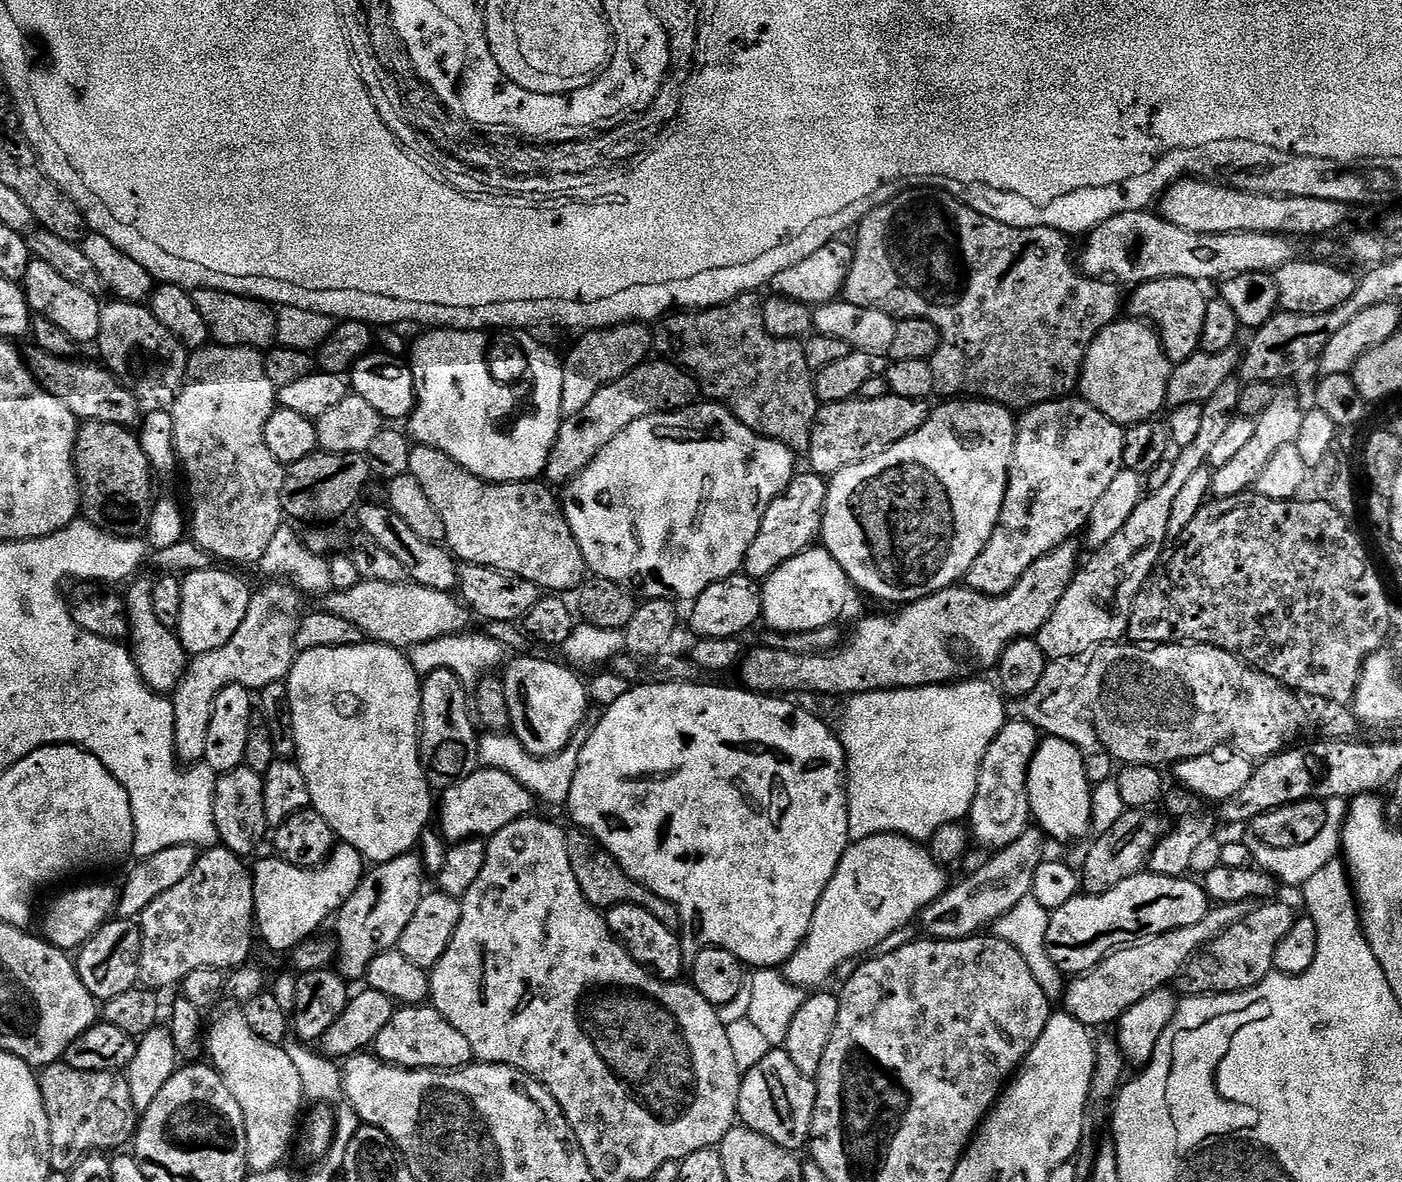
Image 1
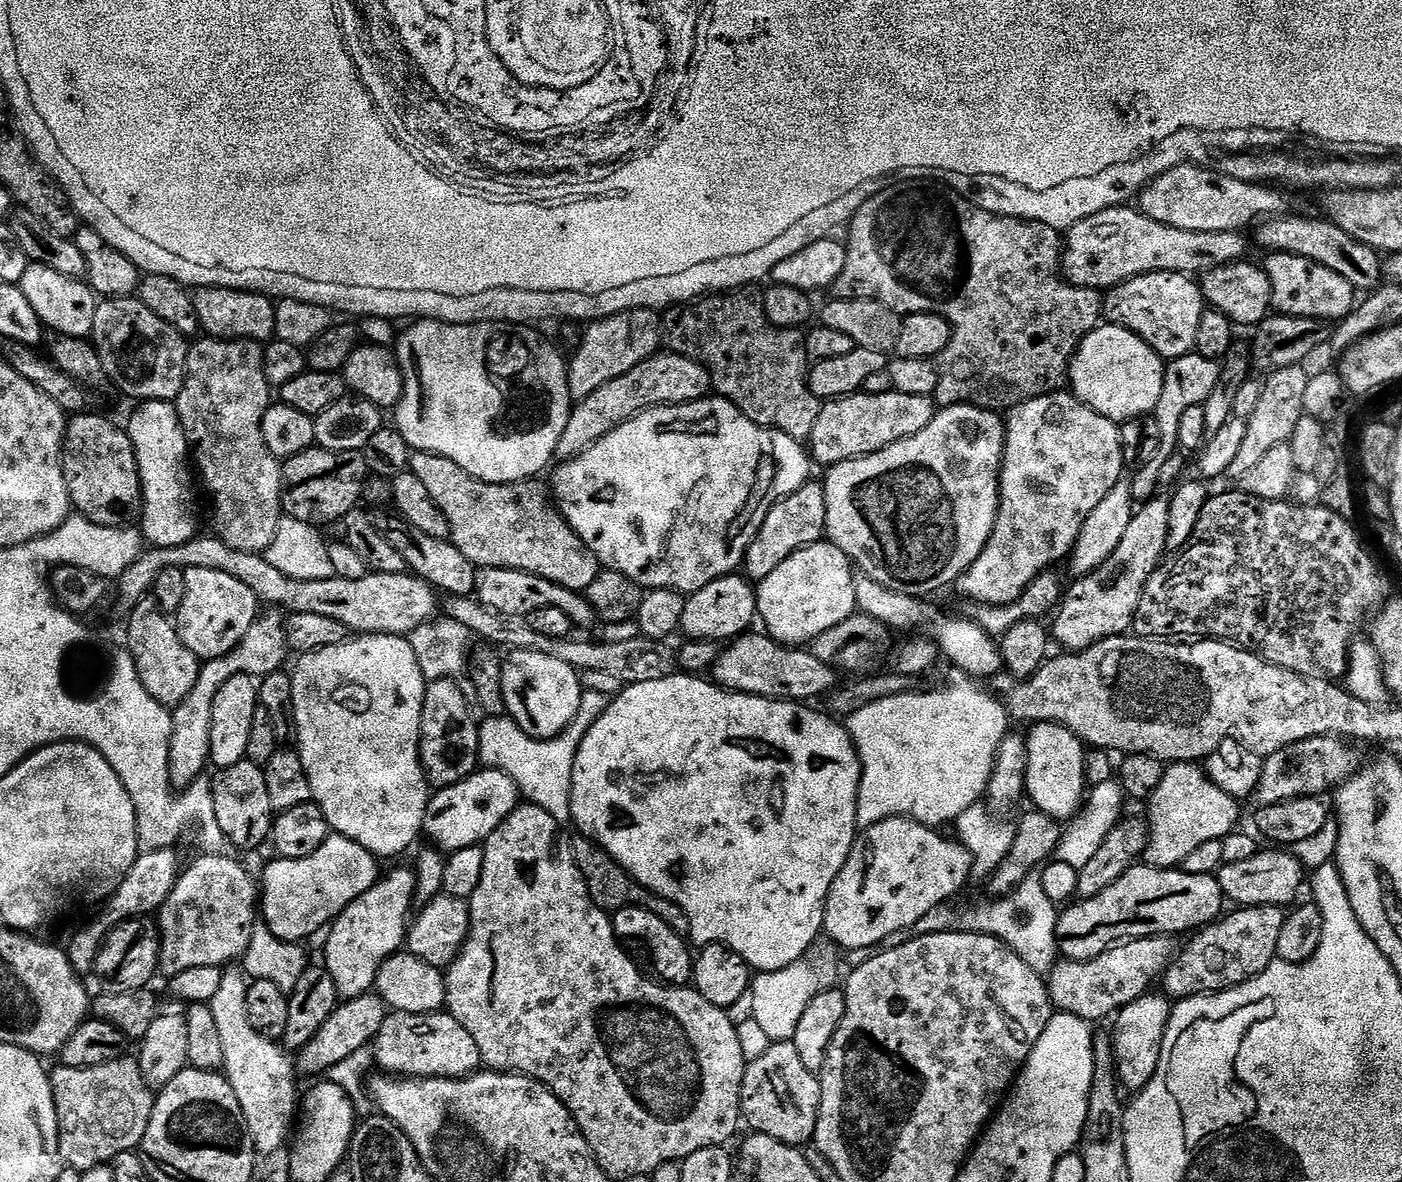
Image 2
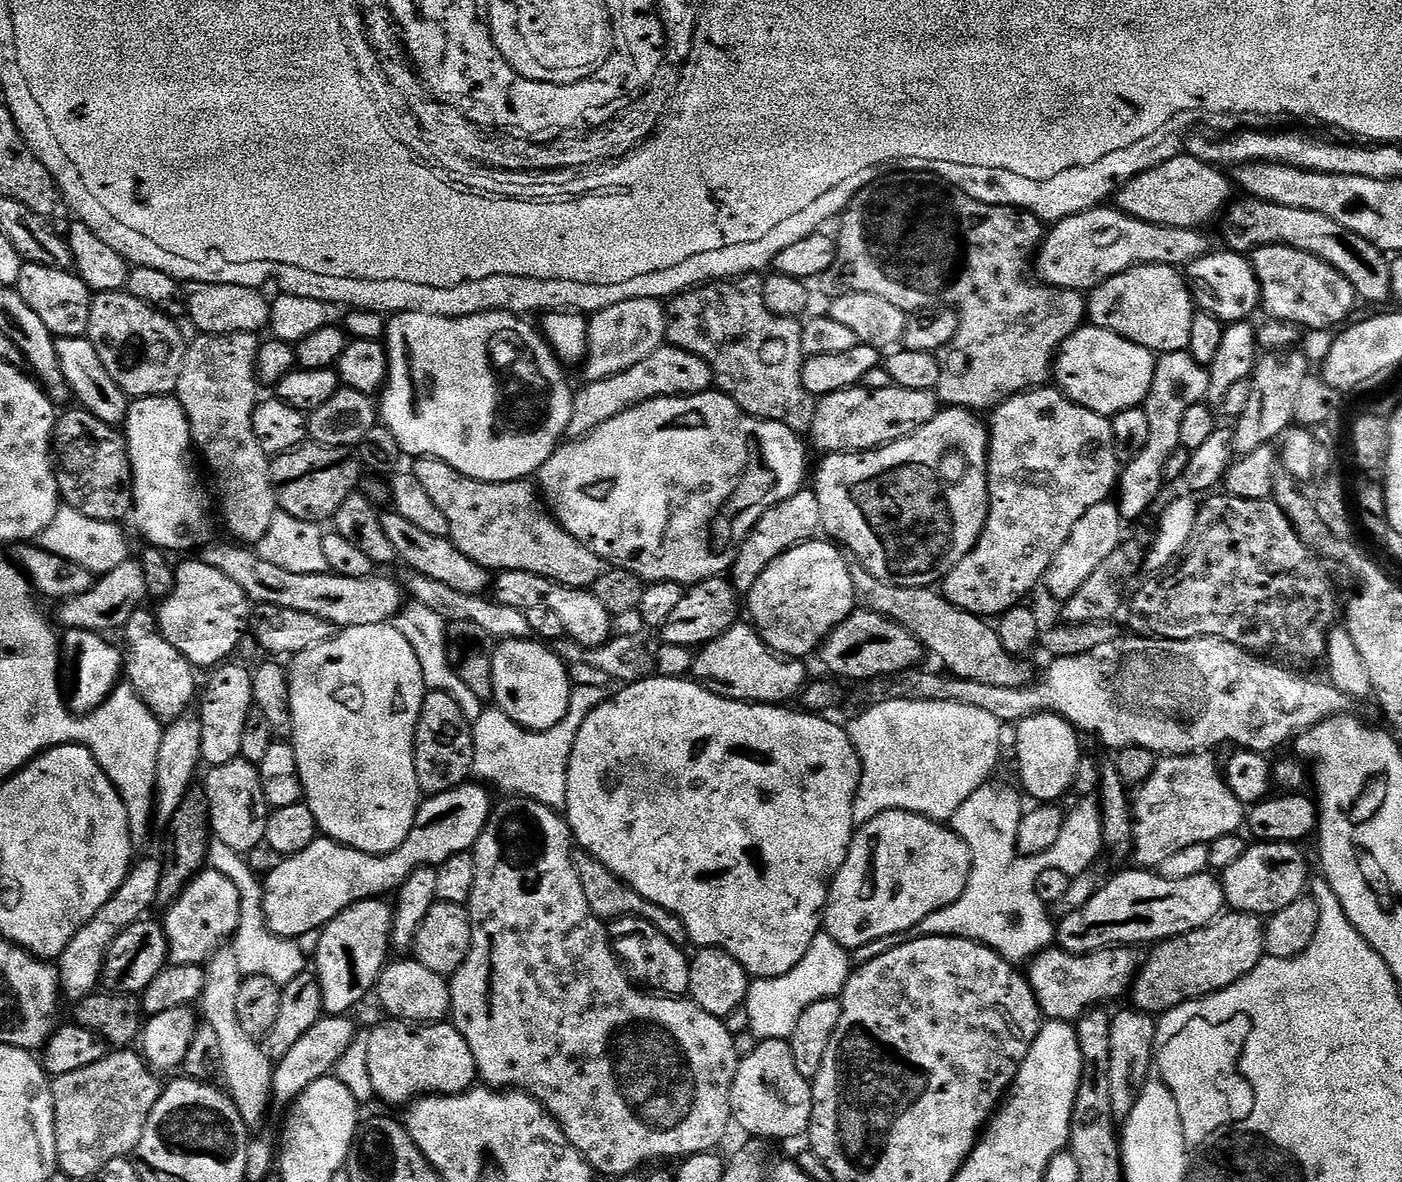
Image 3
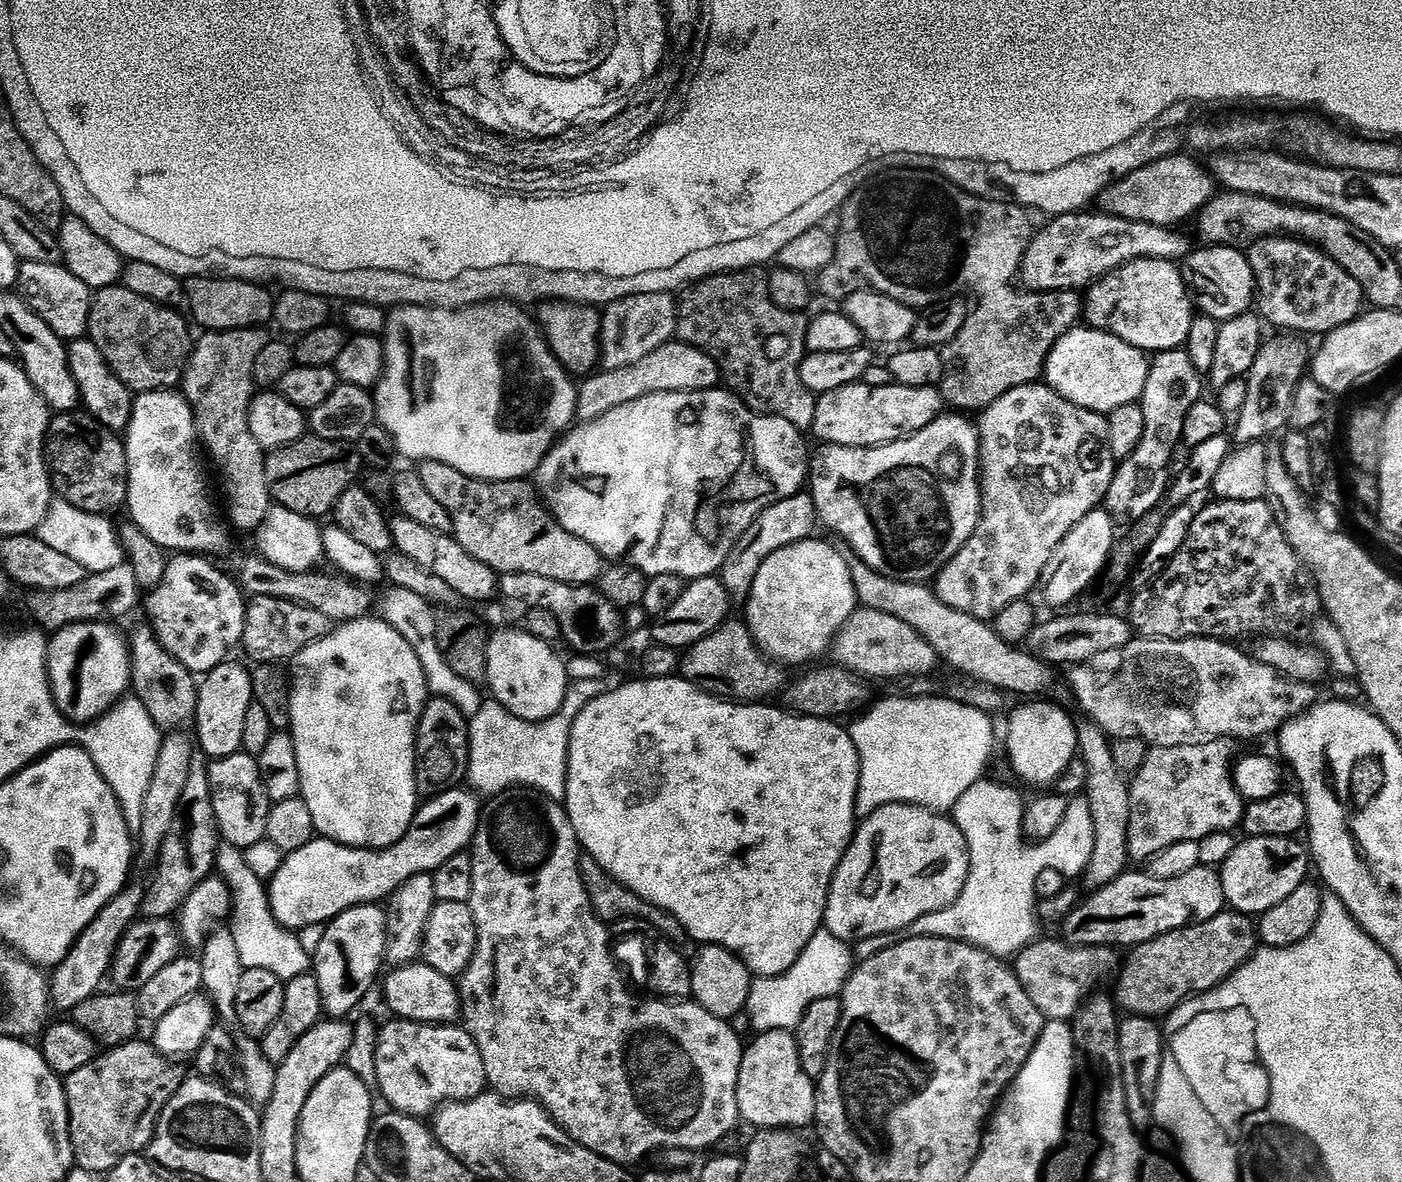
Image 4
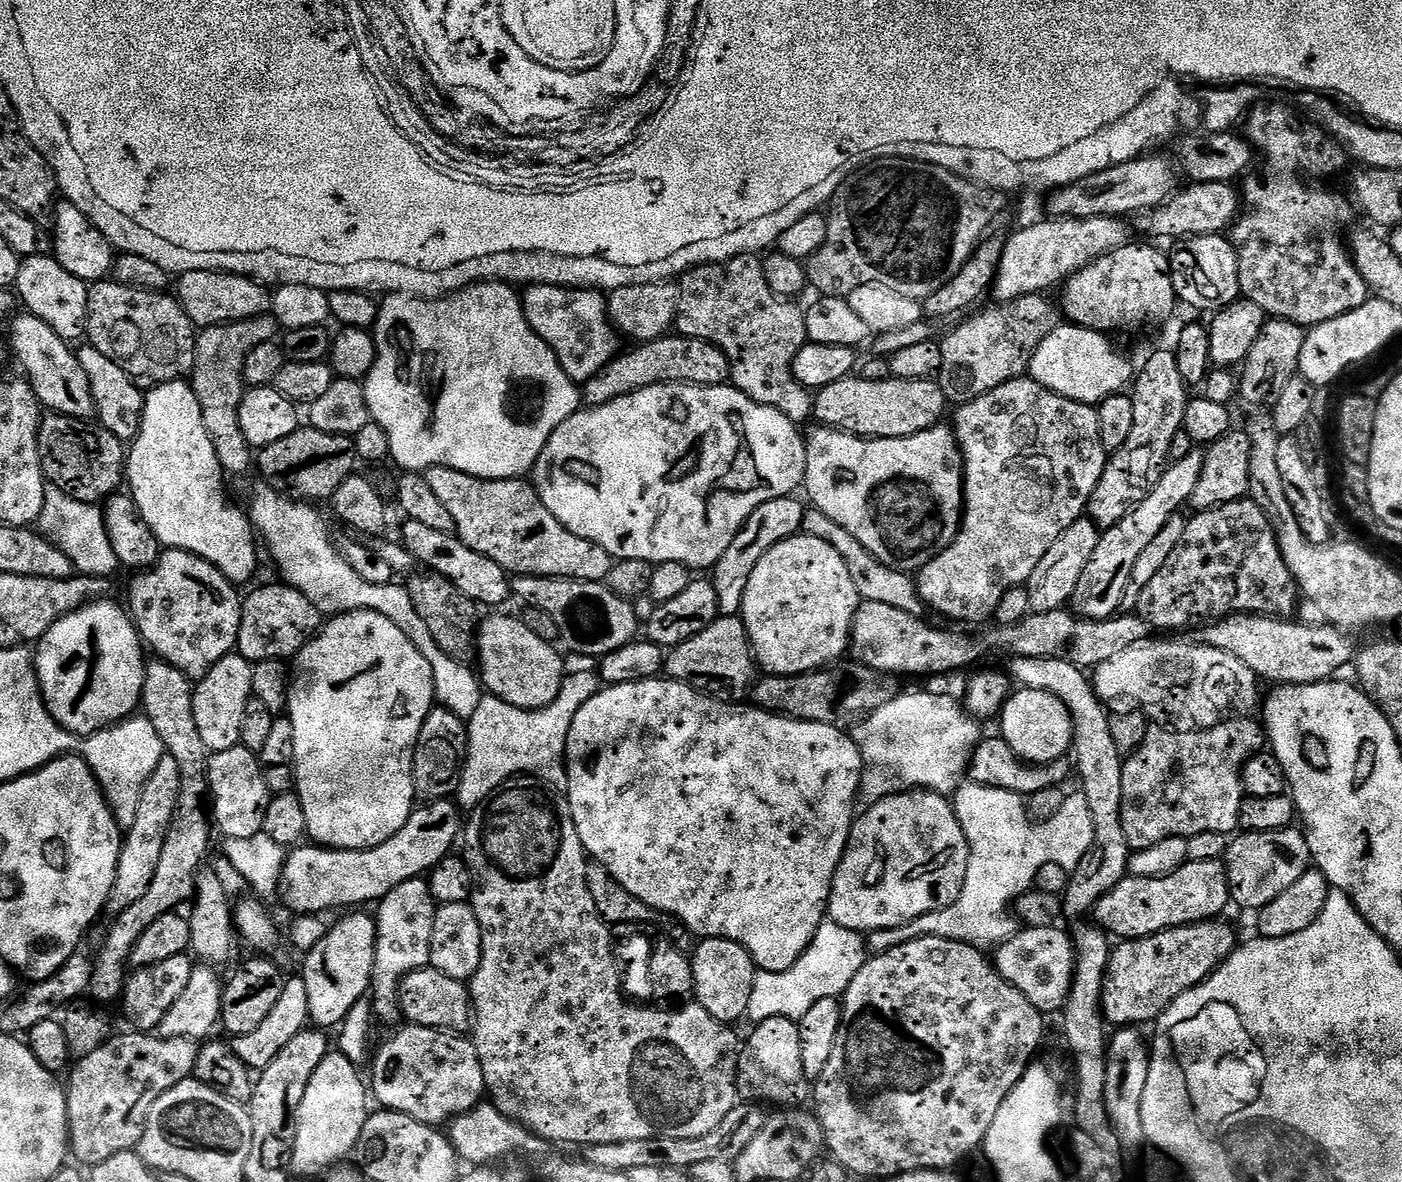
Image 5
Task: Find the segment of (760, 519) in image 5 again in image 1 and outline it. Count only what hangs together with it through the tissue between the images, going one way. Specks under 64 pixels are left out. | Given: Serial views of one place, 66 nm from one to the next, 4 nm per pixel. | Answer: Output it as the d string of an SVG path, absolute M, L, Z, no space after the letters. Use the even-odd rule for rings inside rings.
M811 470L803 472L793 476L784 493L770 502L762 518L762 526L758 526L758 534L754 542L750 542L750 550L746 550L743 575L757 582L763 582L767 576L774 574L774 570L778 570L778 566L782 566L782 562L790 562L790 558L802 554L821 539L828 480Z

